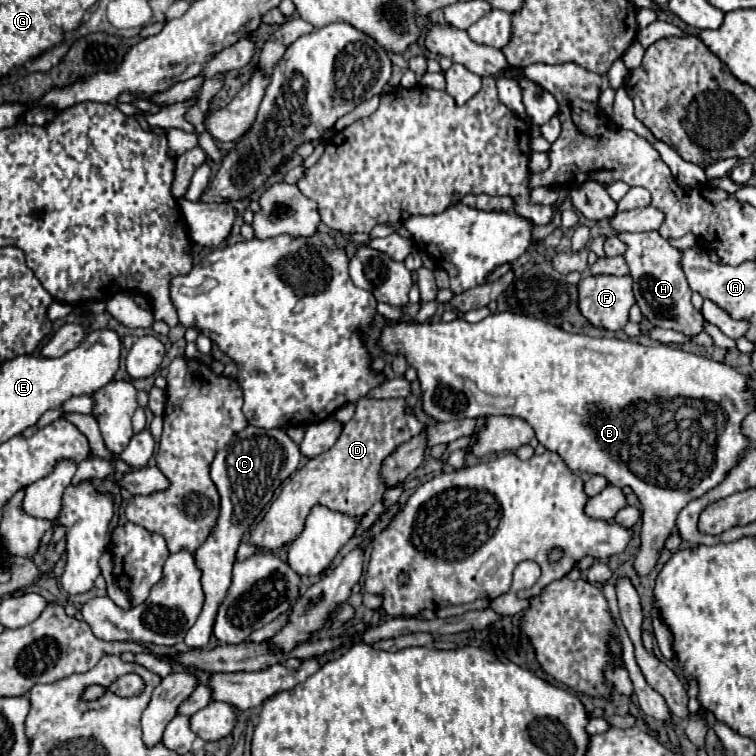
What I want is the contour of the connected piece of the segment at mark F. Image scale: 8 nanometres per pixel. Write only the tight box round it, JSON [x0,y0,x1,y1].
[578,276,634,330]

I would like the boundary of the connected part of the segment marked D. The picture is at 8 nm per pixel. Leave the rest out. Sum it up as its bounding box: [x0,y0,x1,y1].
[250,398,424,550]

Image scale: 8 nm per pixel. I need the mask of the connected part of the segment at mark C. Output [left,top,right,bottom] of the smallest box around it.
[184,426,300,648]

